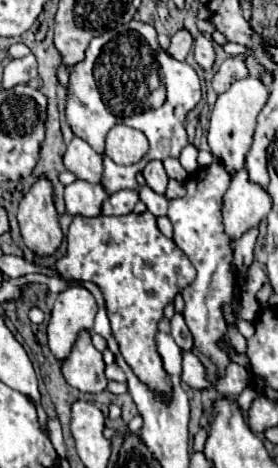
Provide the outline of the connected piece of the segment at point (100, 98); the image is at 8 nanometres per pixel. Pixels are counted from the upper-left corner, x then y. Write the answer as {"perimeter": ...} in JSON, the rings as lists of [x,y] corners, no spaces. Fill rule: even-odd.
{"perimeter":[[[131,19],[131,23],[119,25],[91,39],[83,61],[69,71],[65,121],[77,137],[87,141],[99,155],[103,155],[105,173],[101,185],[107,193],[137,189],[139,185],[135,175],[143,171],[151,159],[163,161],[167,157],[179,157],[181,149],[187,145],[185,119],[201,101],[201,79],[193,67],[189,67],[187,77],[187,63],[171,63],[167,59],[171,57],[159,47],[155,27]],[[175,79],[181,83],[175,83]],[[117,123],[135,127],[149,139],[149,153],[135,165],[121,167],[105,155],[105,135]]]}

